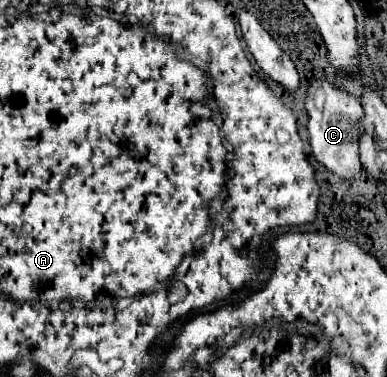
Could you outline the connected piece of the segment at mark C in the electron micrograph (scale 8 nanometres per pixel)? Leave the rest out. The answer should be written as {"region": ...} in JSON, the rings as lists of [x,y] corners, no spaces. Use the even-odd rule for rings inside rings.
{"region":[[[320,77],[314,79],[308,87],[308,97],[304,103],[304,109],[308,111],[308,133],[310,133],[310,145],[314,157],[332,173],[344,179],[354,179],[354,175],[360,169],[358,159],[358,135],[362,127],[358,125],[358,119],[362,117],[362,105],[356,97],[352,97],[344,87],[330,83],[328,79]]]}

